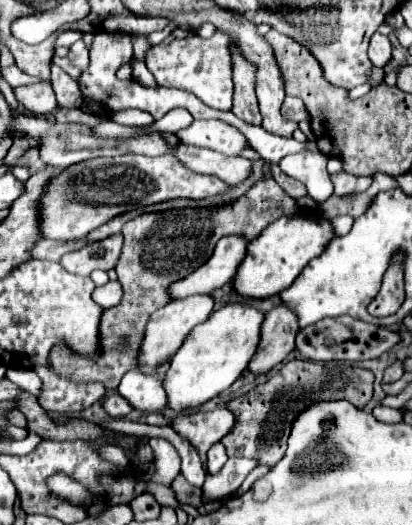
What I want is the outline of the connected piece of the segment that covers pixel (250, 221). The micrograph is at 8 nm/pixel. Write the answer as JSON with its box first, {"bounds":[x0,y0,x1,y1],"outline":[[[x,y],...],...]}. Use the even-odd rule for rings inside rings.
{"bounds":[48,166,298,392],"outline":[[[264,166],[266,180],[258,182],[244,194],[236,204],[228,208],[214,210],[172,210],[162,214],[142,214],[124,224],[124,248],[122,256],[116,264],[118,280],[124,288],[122,302],[110,310],[104,310],[100,318],[100,358],[84,358],[80,354],[72,354],[64,342],[58,342],[48,356],[52,370],[60,374],[60,378],[68,378],[72,382],[102,382],[108,392],[116,392],[122,376],[138,366],[138,348],[144,340],[144,324],[148,324],[148,316],[152,310],[170,302],[168,288],[170,284],[186,278],[196,268],[200,268],[214,252],[216,242],[228,234],[240,234],[248,240],[256,238],[264,226],[272,224],[280,216],[294,216],[298,212],[298,204],[290,198],[270,176],[270,170]],[[128,336],[128,346],[120,346],[120,338]]]}

